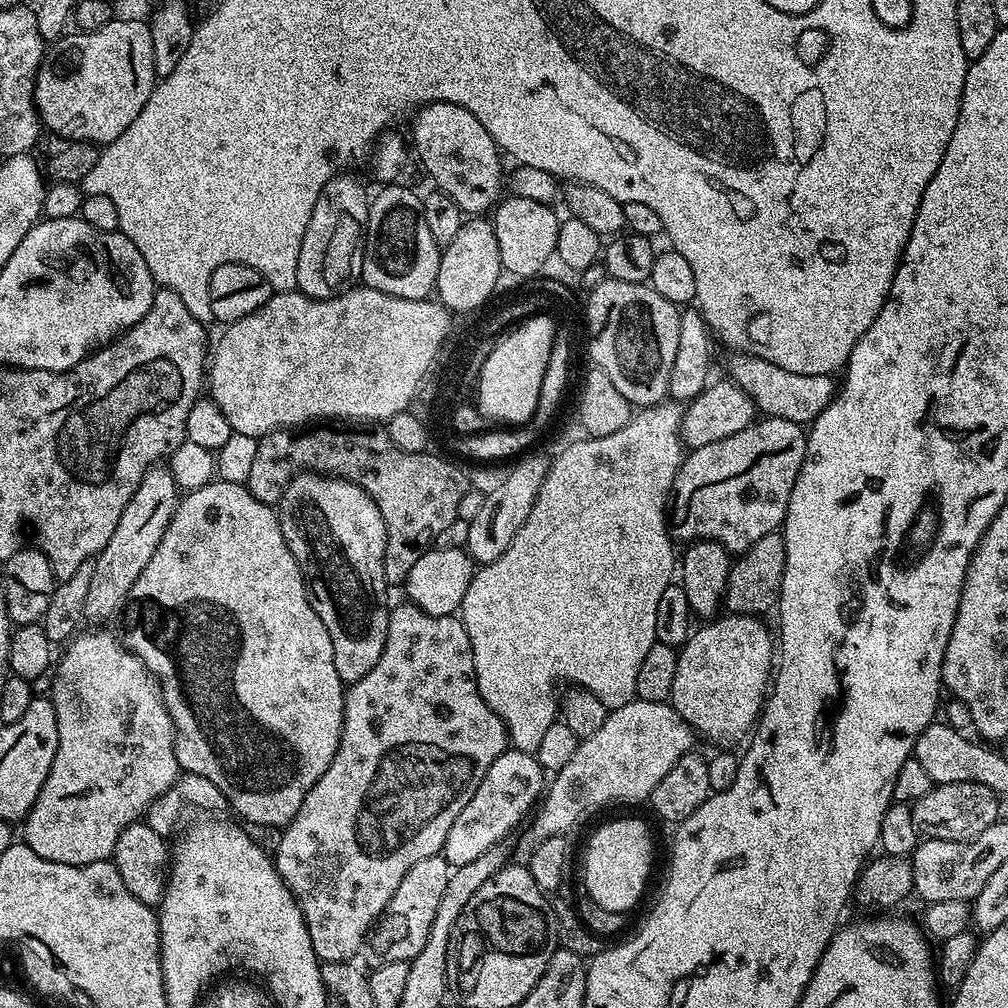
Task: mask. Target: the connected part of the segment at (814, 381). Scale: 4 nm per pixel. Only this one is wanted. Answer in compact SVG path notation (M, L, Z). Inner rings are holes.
M736 356L732 359L731 379L752 398L765 417L782 418L801 426L811 425L818 414L822 414L822 410L830 406L838 391L835 375L794 374L794 370L782 370L782 366L766 362L757 356Z

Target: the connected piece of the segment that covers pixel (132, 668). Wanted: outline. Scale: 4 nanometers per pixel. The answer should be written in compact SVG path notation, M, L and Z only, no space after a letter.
M108 630L88 631L92 632L81 631L63 649L63 651L65 650L64 657L61 660L59 657L58 663L55 665L54 675L51 677L53 680L50 699L58 718L58 754L54 754L50 774L46 778L34 806L22 821L22 827L24 827L23 843L28 844L30 850L34 850L34 854L38 854L38 858L46 858L50 862L62 862L70 866L82 866L83 864L108 860L115 853L116 843L122 834L122 830L126 830L126 826L137 823L147 813L149 806L155 800L159 800L162 794L166 794L166 790L173 788L177 778L182 775L182 769L176 757L176 732L172 728L172 719L166 710L163 698L160 697L160 690L156 681L148 673L148 667L122 643L121 637L119 640L114 633L104 632Z

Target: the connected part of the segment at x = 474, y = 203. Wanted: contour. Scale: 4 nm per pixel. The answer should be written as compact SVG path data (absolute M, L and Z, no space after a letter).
M425 104L415 116L410 144L415 159L416 156L420 159L421 166L436 183L433 185L452 198L460 211L469 217L480 218L491 213L505 191L506 168L500 165L502 153L494 138L490 138L486 126L482 126L470 110L453 104Z

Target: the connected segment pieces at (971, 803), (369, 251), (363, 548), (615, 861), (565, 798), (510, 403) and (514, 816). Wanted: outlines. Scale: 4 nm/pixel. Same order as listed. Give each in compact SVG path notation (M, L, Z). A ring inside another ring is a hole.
M950 782L933 786L930 794L911 805L914 826L921 837L930 840L973 840L986 826L1000 819L1001 797L990 786L978 782Z
M392 182L371 197L368 230L364 237L364 261L358 269L363 283L398 298L427 300L433 295L438 278L441 248L426 227L424 201L400 182Z
M302 472L286 486L284 497L278 505L278 515L282 538L286 538L286 546L290 546L290 554L294 554L304 575L310 606L314 606L314 614L322 618L322 626L326 626L326 634L330 634L338 678L345 685L358 682L358 678L366 678L366 674L374 670L378 658L382 658L390 611L390 585L384 578L384 551L388 539L378 506L374 506L370 494L366 494L366 490L354 482L319 472Z
M624 816L621 820L608 820L593 830L584 848L583 891L602 910L631 913L631 908L644 896L651 872L652 832L646 821Z
M638 699L623 704L621 708L611 709L602 727L590 734L590 738L581 740L578 750L574 750L570 757L570 763L551 777L535 813L533 841L571 833L575 824L582 823L591 812L615 800L647 801L654 786L670 774L674 762L694 748L692 728L679 718L664 720L664 710L664 704Z
M548 314L529 315L516 329L512 328L495 341L491 354L482 366L475 389L475 405L490 421L501 420L499 423L504 426L524 426L531 421L538 406L542 378L555 342L558 324L553 320Z
M515 750L504 752L494 766L486 770L486 778L482 778L478 790L474 790L474 798L466 802L462 814L454 818L454 826L450 826L450 834L446 834L442 853L444 859L455 869L499 845L504 840L503 836L511 828L518 827L520 819L537 807L545 788L546 773L533 753Z

